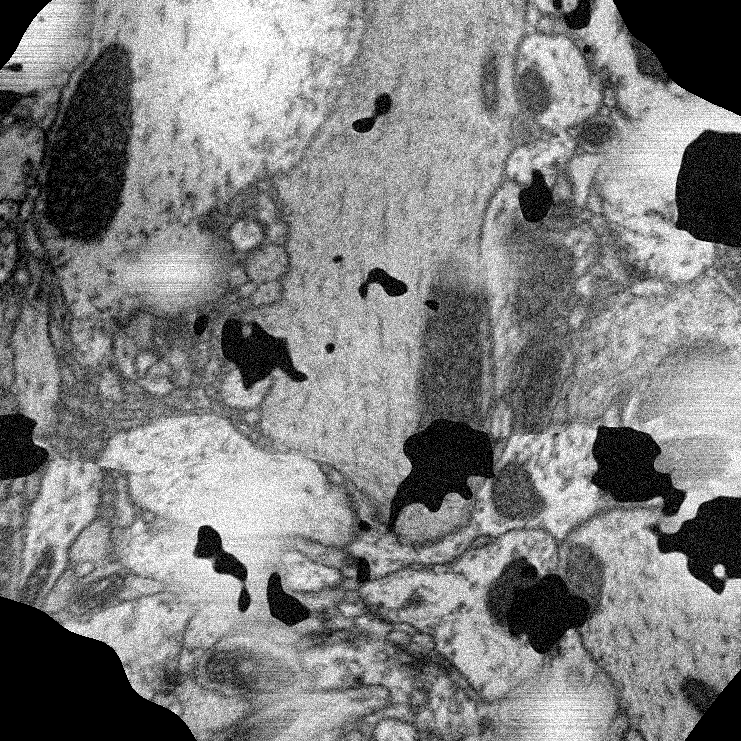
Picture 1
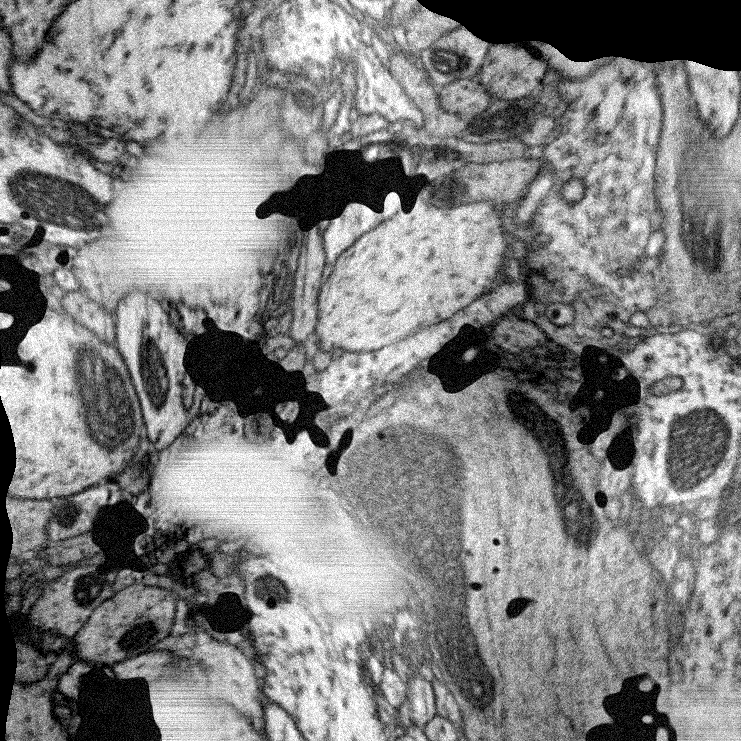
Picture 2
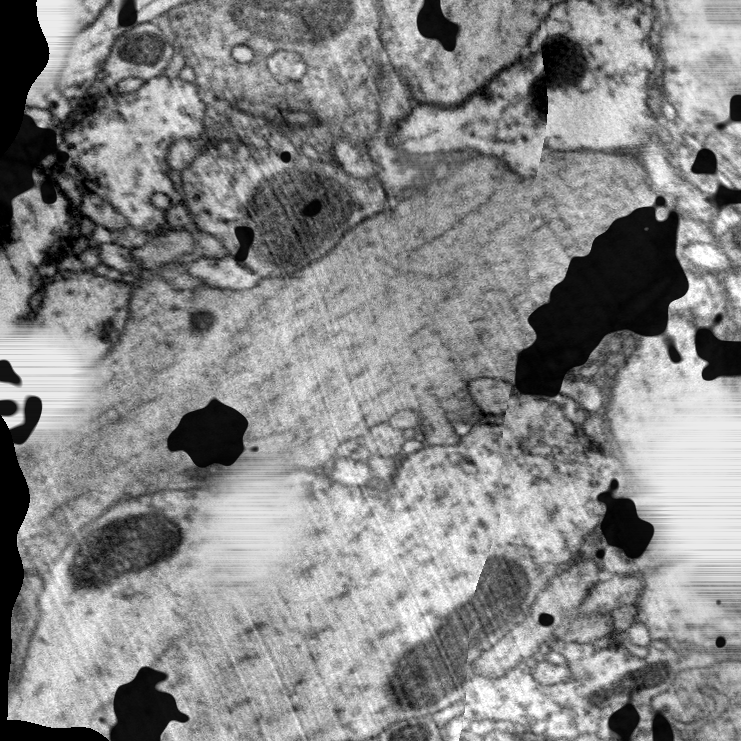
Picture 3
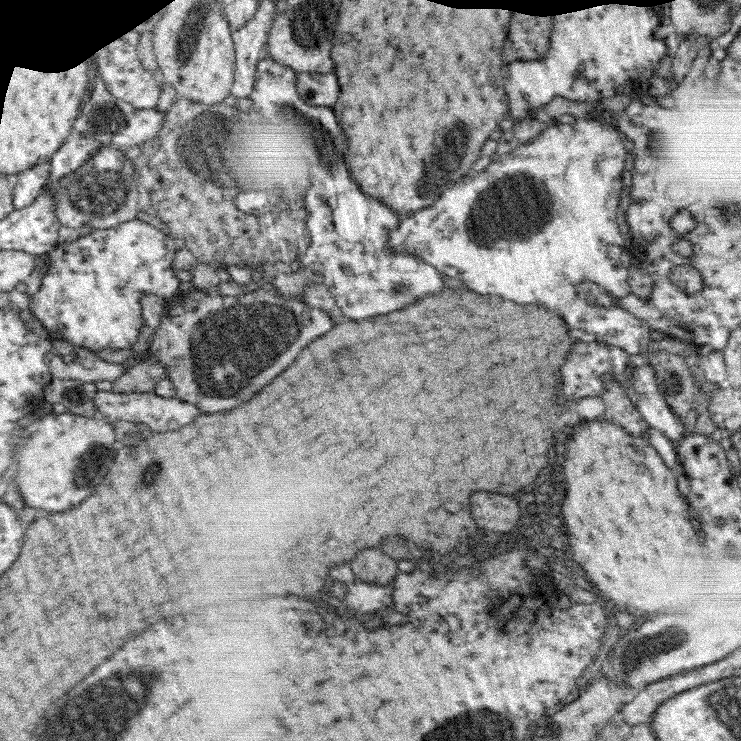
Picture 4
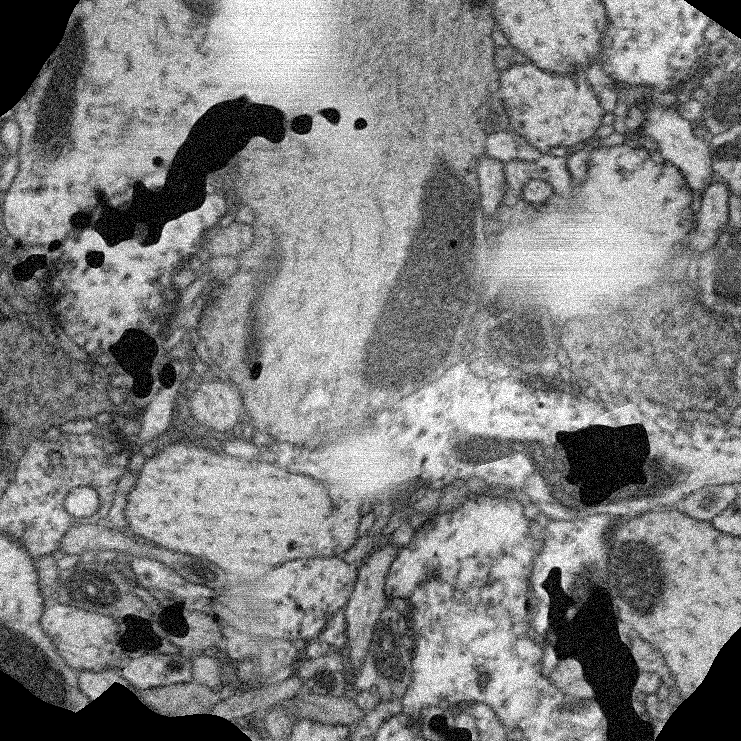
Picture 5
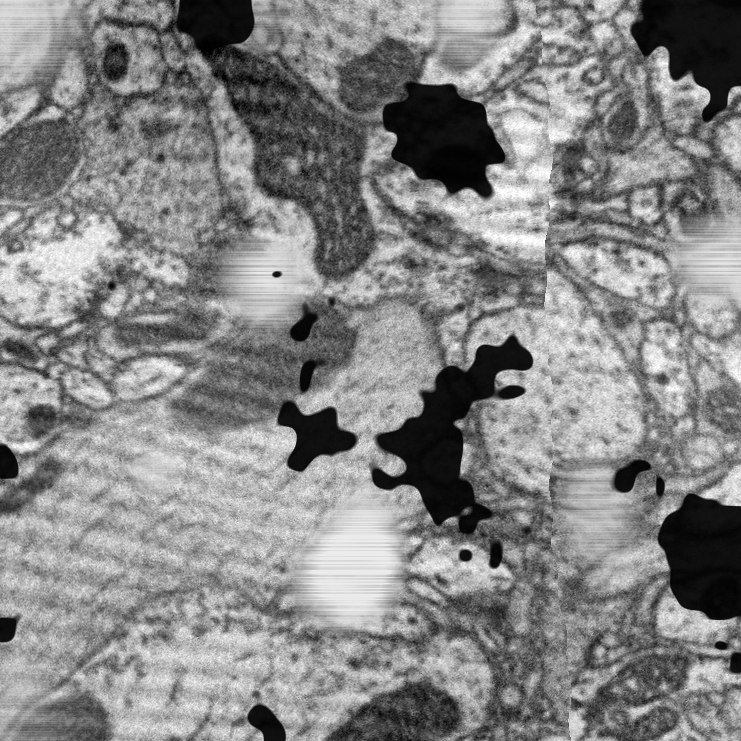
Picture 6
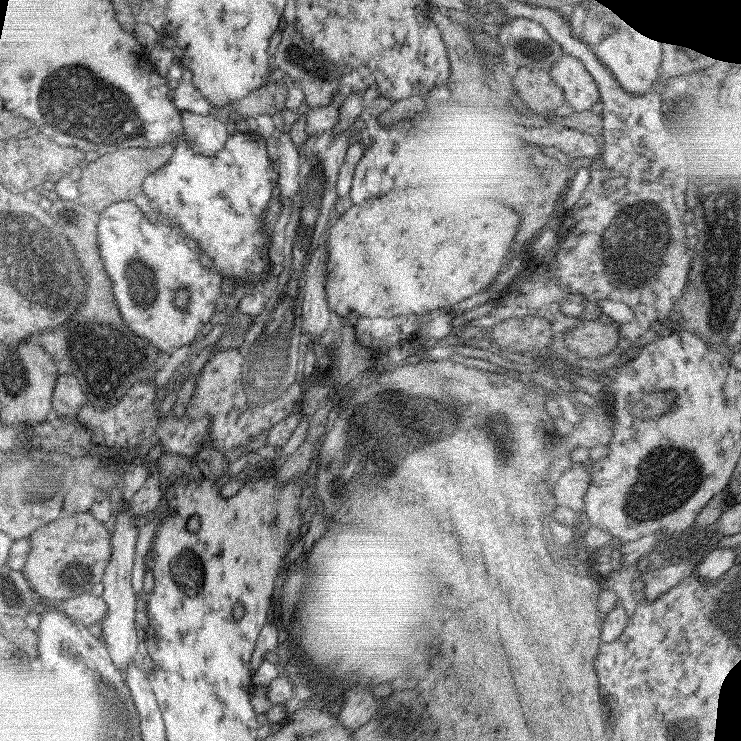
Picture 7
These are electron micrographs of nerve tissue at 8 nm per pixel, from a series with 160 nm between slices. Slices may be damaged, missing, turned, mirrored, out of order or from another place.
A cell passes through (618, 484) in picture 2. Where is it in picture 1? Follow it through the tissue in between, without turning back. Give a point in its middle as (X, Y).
(271, 262)

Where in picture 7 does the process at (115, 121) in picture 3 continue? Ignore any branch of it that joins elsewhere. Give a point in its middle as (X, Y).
(202, 682)

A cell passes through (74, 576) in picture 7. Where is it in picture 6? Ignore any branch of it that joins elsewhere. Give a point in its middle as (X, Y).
(130, 58)

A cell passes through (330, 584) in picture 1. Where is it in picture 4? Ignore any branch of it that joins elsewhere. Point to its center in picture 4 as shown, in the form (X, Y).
(652, 406)

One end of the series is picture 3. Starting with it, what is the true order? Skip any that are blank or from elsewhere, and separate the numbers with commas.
3, 4, 1, 6, 5, 2, 7

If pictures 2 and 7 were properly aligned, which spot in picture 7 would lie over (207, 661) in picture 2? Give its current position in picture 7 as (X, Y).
(106, 630)

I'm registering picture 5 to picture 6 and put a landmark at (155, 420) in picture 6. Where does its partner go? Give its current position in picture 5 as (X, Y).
(465, 185)

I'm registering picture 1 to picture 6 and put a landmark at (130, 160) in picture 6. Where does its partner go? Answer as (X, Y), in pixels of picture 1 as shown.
(685, 331)

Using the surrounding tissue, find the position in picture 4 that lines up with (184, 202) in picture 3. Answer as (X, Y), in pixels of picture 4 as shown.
(142, 338)

